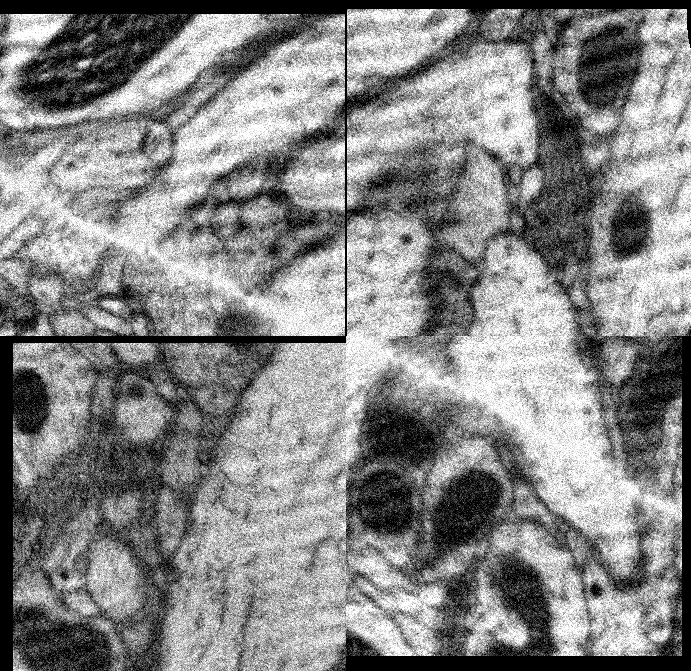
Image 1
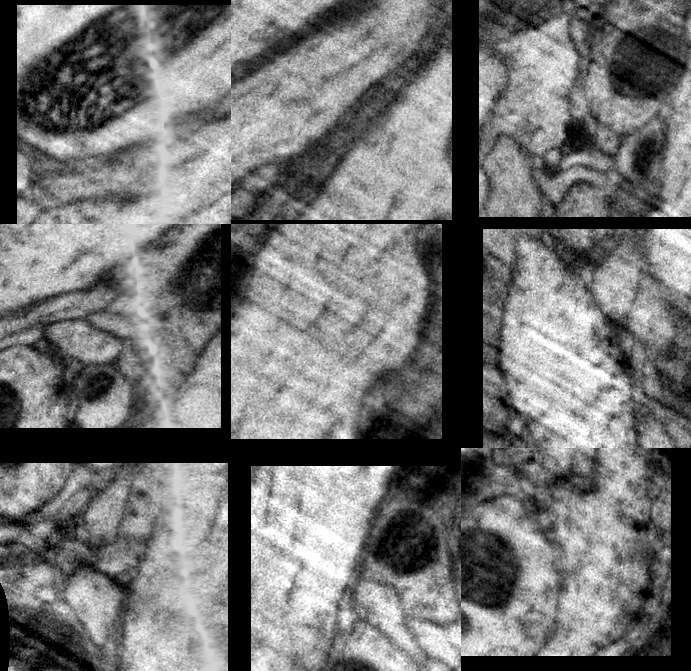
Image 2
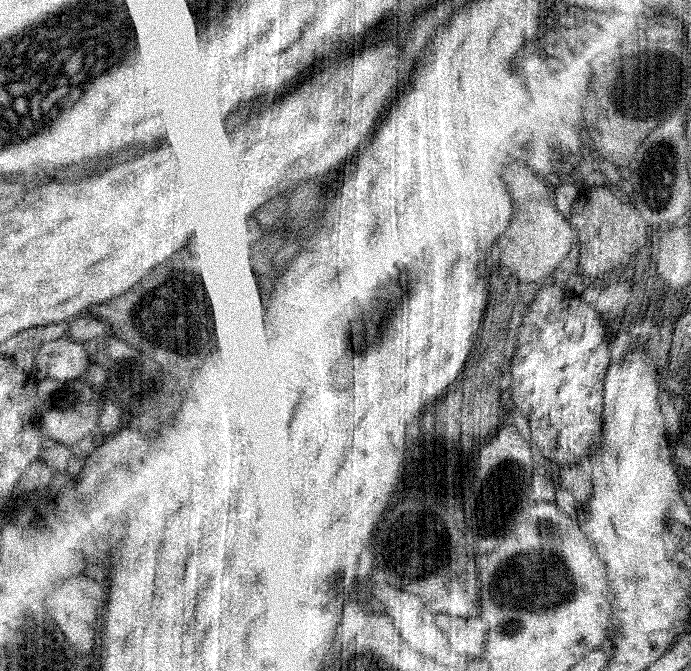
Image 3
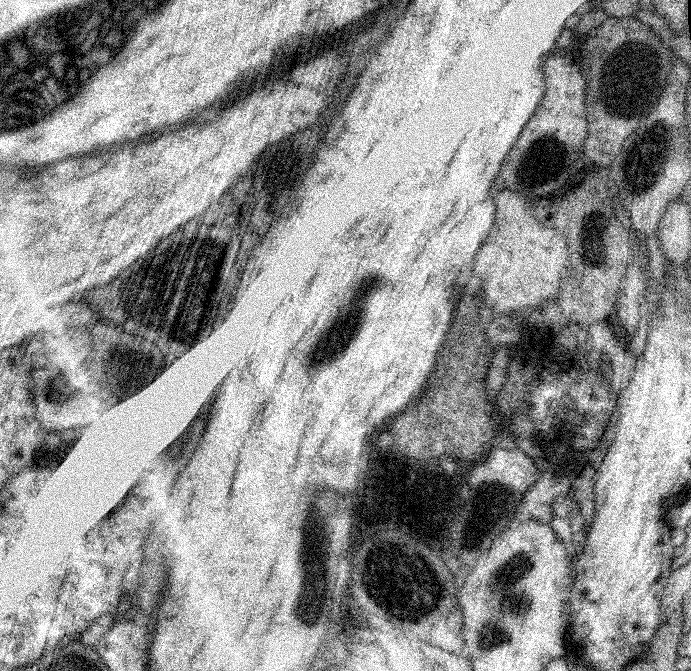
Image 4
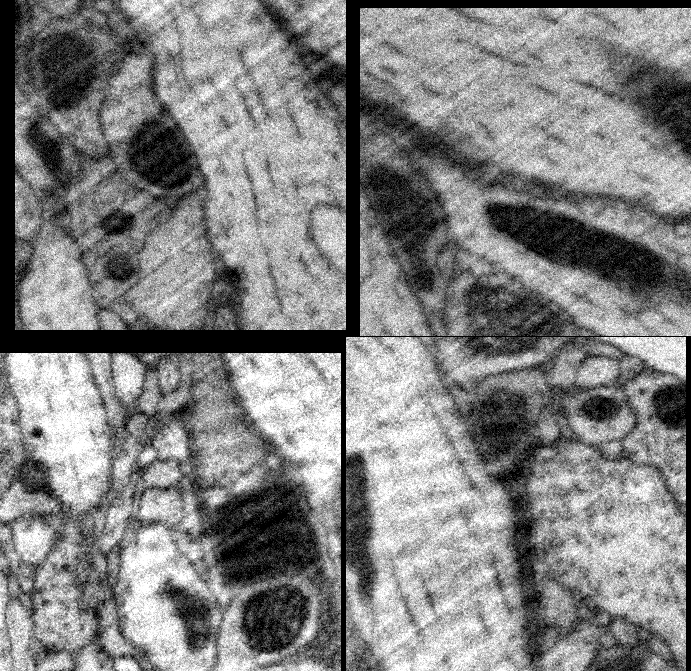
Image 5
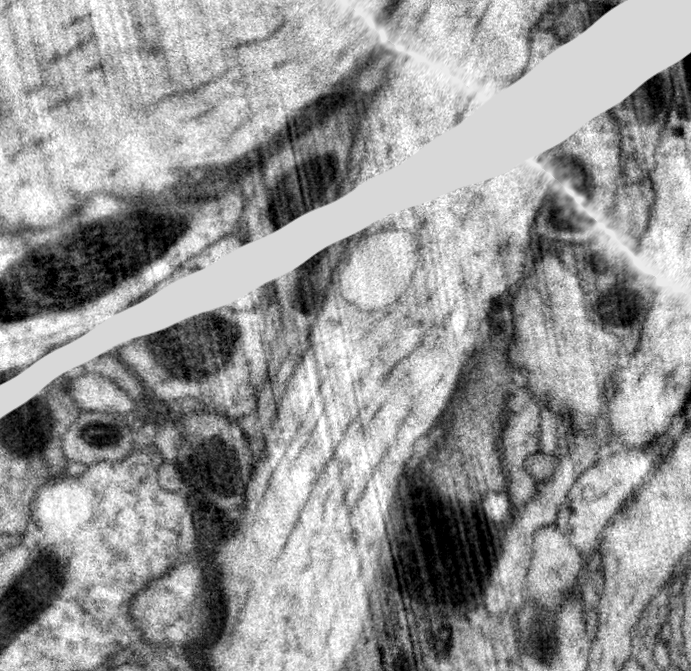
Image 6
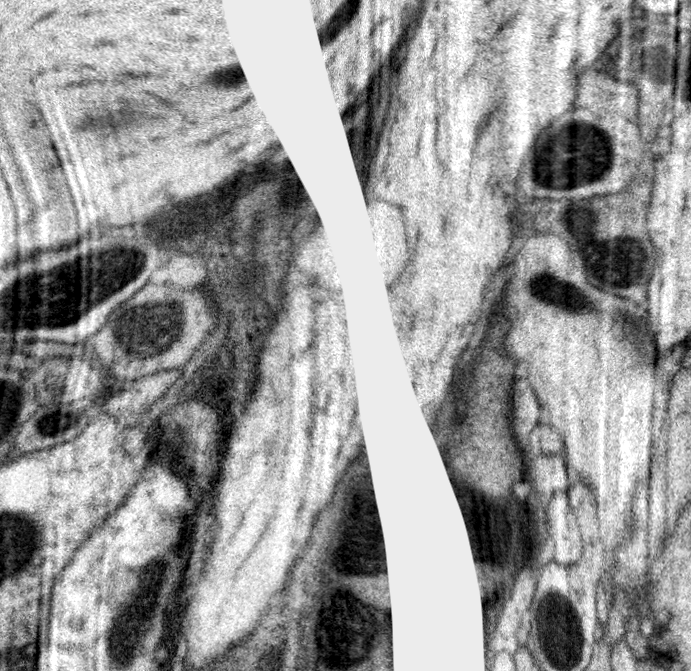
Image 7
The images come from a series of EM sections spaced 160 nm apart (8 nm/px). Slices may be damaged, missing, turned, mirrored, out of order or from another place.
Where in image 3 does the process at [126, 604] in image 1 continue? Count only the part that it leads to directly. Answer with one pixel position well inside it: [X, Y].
[76, 607]

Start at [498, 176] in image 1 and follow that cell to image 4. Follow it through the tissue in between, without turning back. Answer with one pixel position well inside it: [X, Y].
[524, 262]

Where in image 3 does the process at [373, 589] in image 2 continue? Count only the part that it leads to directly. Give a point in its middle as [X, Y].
[418, 626]

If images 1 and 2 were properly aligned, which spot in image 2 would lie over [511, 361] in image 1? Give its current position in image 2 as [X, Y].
[553, 371]

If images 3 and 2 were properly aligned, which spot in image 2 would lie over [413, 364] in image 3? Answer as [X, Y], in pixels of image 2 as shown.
[368, 357]

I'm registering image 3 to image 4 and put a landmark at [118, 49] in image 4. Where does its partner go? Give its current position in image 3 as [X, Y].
[74, 83]

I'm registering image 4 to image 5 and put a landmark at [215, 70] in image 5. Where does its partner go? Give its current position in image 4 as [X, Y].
[466, 47]

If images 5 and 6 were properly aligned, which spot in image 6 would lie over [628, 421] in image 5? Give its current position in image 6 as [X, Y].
[74, 441]

